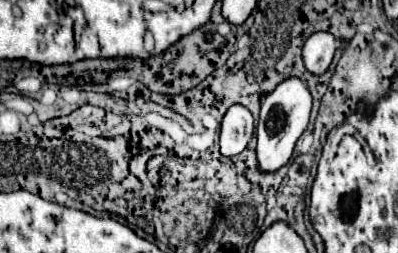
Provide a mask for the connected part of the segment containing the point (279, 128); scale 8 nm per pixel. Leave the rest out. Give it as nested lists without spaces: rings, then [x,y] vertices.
[[[287,77],[261,101],[261,117],[257,123],[257,159],[261,171],[277,171],[293,153],[301,133],[307,129],[311,113],[311,93],[299,77]]]

